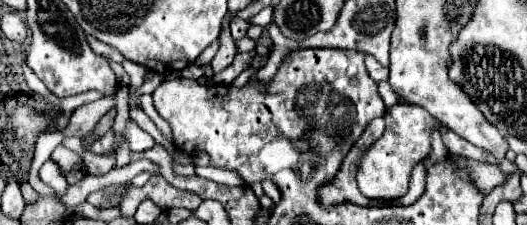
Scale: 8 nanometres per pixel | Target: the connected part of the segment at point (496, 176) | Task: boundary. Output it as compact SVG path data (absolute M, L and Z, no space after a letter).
M452 156L464 161L470 167L471 179L479 186L479 190L483 190L485 194L505 181L505 173L500 170L497 163L483 164L463 157Z

